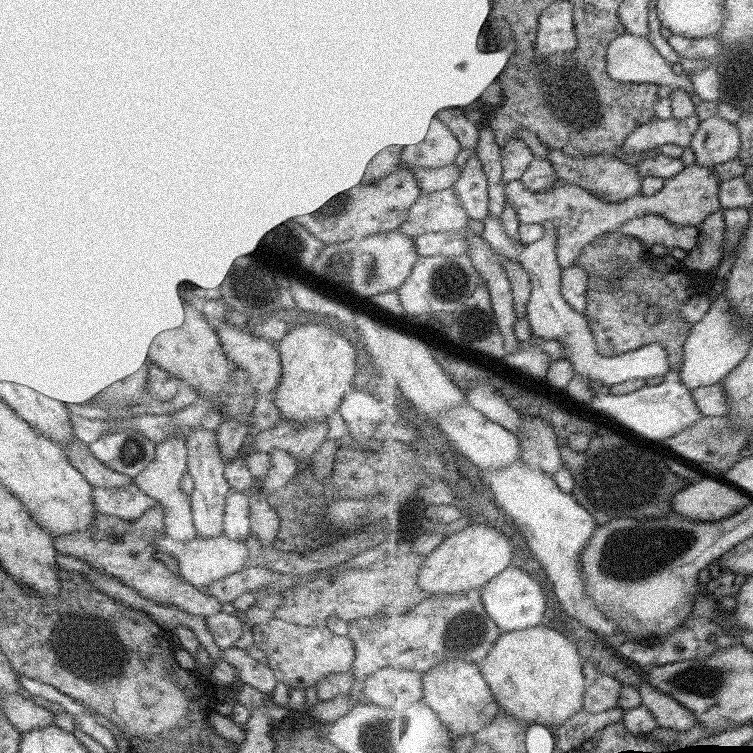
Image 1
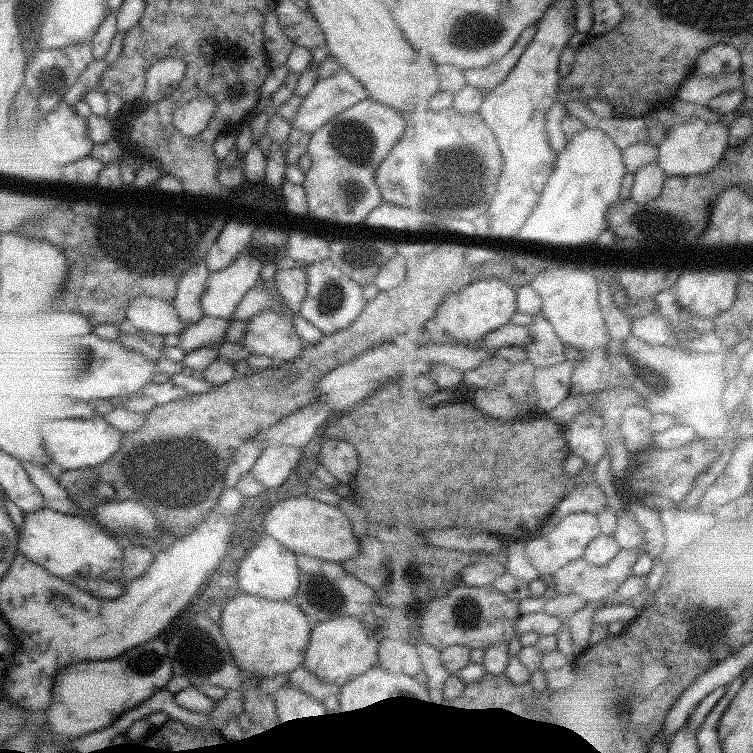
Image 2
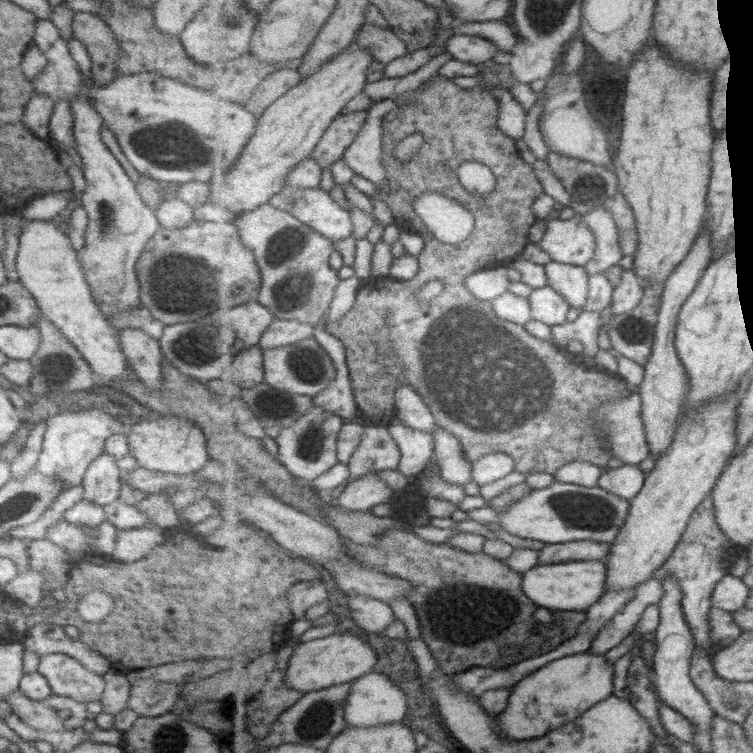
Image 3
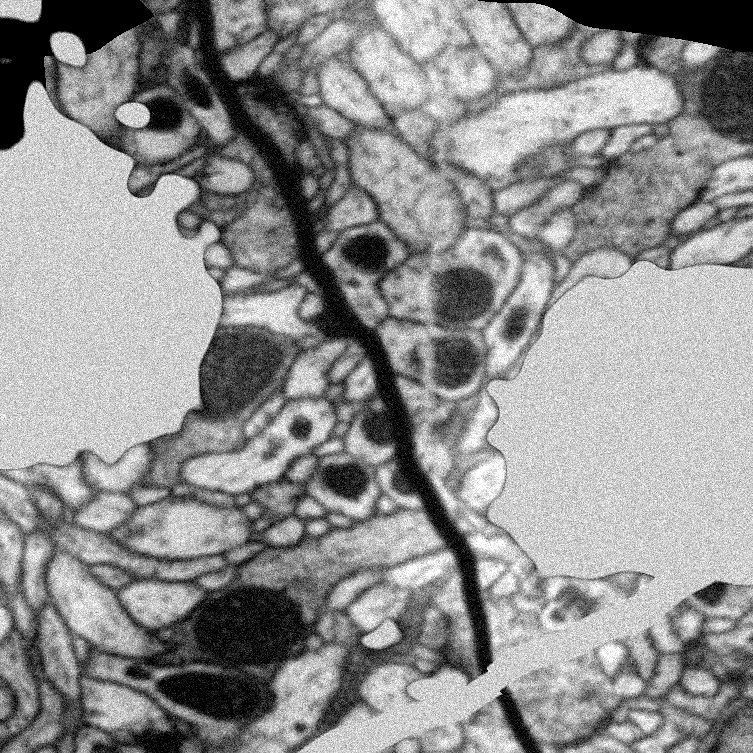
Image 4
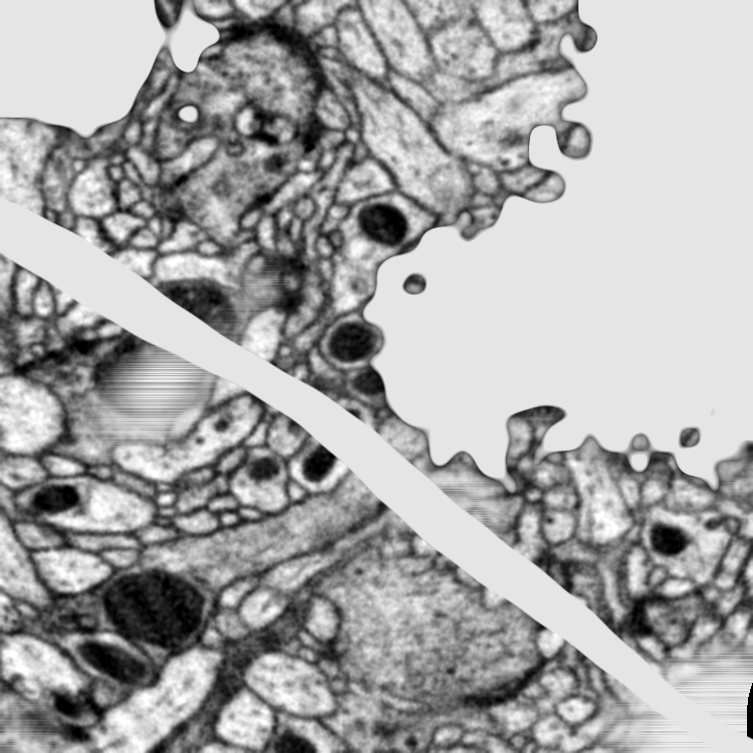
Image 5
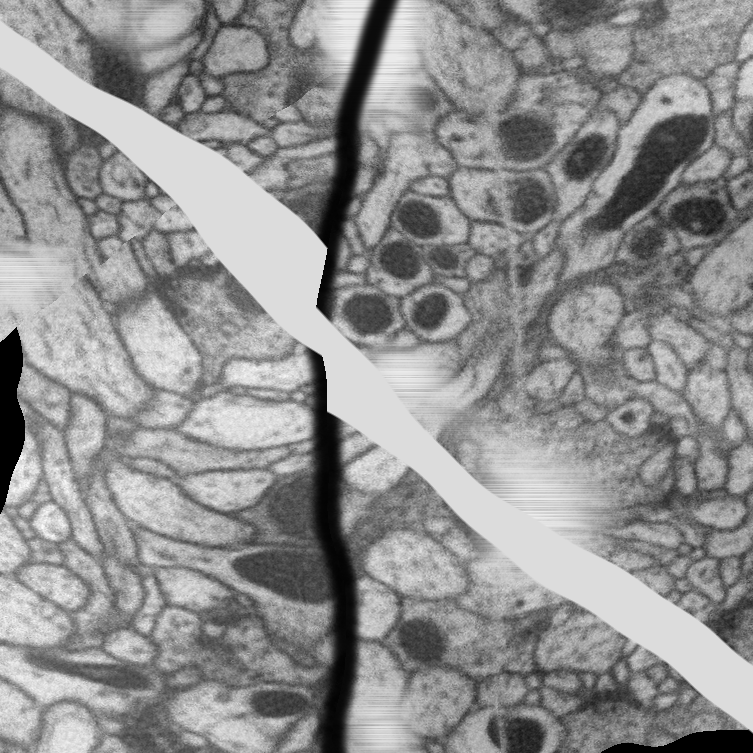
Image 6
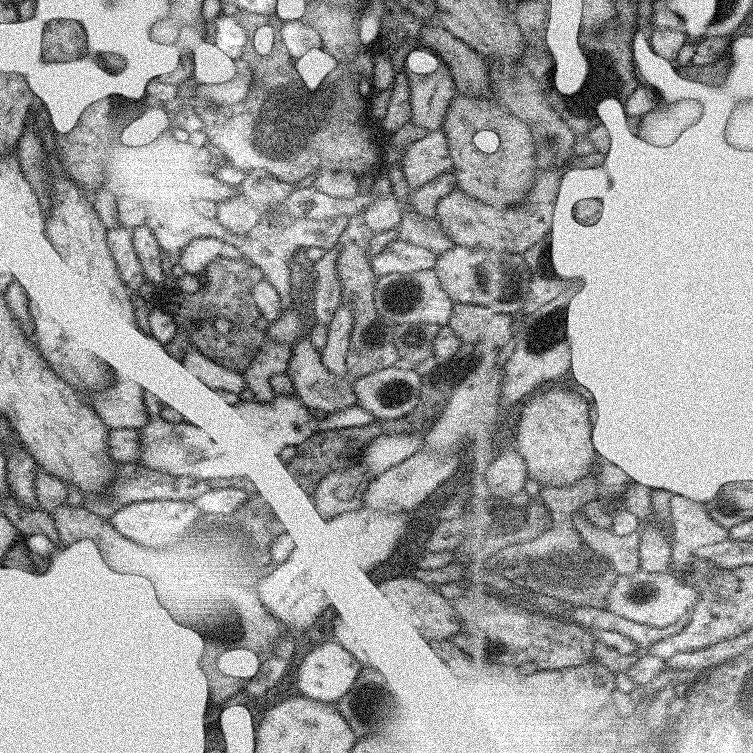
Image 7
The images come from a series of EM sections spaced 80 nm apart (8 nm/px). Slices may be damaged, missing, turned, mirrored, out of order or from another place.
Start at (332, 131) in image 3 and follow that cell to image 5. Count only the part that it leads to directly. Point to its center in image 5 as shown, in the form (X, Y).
(329, 113)

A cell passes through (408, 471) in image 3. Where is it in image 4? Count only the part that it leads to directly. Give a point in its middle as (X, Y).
(302, 423)

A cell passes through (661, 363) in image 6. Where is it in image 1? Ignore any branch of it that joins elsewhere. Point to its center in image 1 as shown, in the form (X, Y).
(230, 435)

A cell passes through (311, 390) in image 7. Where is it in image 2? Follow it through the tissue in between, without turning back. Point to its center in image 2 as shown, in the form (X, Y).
(270, 334)

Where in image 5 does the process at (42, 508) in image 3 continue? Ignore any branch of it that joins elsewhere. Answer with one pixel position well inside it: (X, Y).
(689, 546)

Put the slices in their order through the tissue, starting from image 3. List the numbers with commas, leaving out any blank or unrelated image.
3, 2, 5, 4, 6, 1, 7

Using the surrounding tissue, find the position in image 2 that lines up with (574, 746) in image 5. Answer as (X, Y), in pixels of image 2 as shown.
(597, 589)

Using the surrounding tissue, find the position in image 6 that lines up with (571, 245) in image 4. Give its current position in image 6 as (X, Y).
(639, 70)

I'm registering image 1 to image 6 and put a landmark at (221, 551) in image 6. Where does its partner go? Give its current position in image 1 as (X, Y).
(713, 519)

